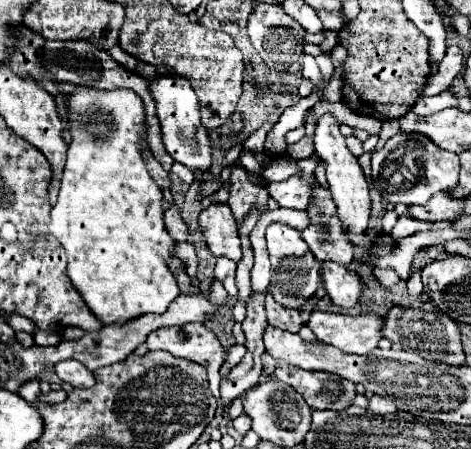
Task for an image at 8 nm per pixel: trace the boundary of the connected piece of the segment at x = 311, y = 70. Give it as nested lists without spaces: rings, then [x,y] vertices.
[[[305,55],[303,59],[303,69],[301,69],[301,77],[303,79],[309,79],[313,83],[313,87],[317,87],[321,81],[323,81],[323,73],[319,71],[317,63],[315,63],[315,57],[311,55]]]

